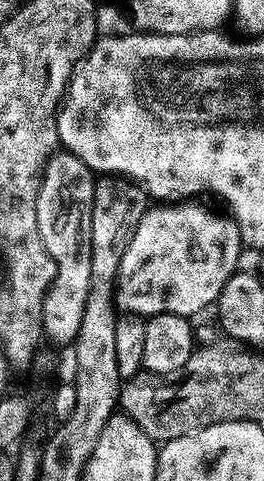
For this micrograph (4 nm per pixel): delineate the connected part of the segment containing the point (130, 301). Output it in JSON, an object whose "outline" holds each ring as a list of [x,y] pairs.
{"outline":[[[181,200],[175,204],[156,204],[148,209],[142,216],[142,220],[138,224],[138,228],[122,260],[120,261],[120,268],[118,276],[116,277],[116,309],[128,316],[151,316],[154,314],[177,314],[183,318],[191,319],[192,314],[196,314],[199,310],[204,310],[213,305],[216,299],[220,297],[222,288],[230,281],[233,274],[237,273],[240,262],[240,250],[242,251],[242,243],[240,241],[240,229],[238,224],[227,214],[215,214],[212,210],[207,210],[204,206],[199,206],[199,201],[196,200]]]}

